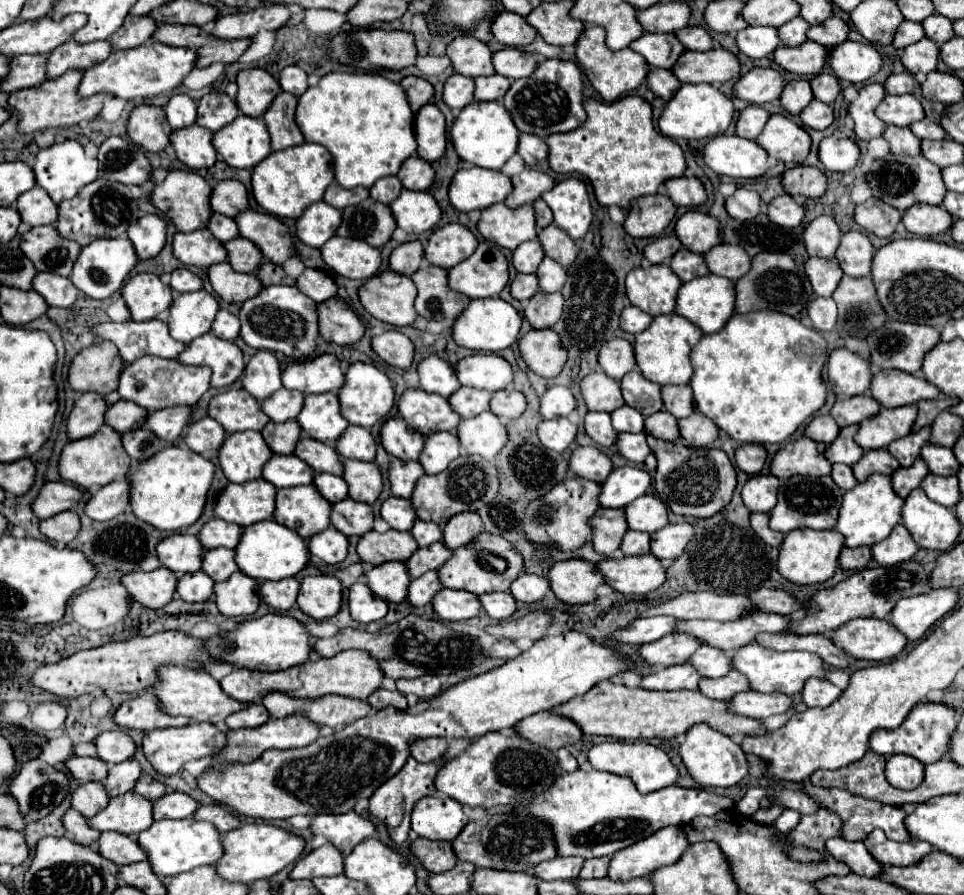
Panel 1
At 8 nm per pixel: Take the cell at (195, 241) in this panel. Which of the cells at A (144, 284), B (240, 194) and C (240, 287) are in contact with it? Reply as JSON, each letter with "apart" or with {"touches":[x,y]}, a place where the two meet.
{"A":"apart","B":"apart","C":{"touches":[215,263]}}

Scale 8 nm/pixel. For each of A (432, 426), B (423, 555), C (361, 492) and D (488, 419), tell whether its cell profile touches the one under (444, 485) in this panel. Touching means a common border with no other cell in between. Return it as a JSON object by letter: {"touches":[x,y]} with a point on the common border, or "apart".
{"A":"apart","B":"apart","C":"apart","D":{"touches":[477,455]}}

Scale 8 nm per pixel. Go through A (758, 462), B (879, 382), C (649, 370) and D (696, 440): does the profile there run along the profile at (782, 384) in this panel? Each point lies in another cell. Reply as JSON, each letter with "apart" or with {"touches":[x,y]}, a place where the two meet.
{"A":{"touches":[752,442]},"B":"apart","C":{"touches":[689,359]},"D":{"touches":[708,418]}}

